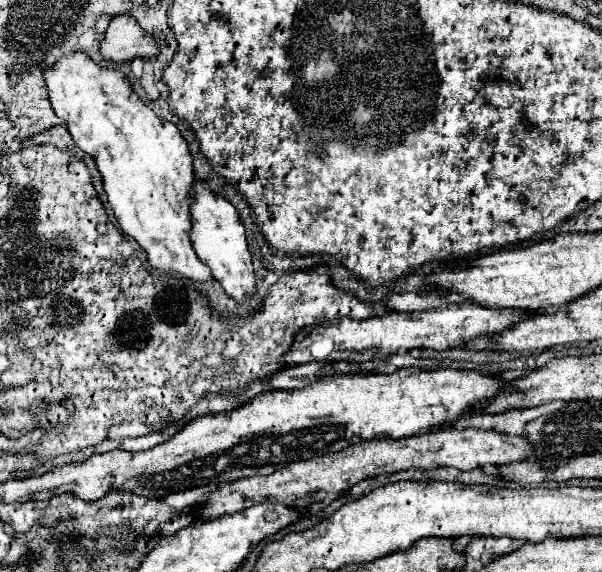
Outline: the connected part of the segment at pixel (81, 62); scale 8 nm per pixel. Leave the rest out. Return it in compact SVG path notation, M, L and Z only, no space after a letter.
M81 50L63 56L51 66L45 66L43 78L55 114L65 120L75 144L95 158L119 228L145 248L147 258L155 270L177 274L193 282L209 282L213 278L211 270L195 256L189 238L189 190L193 184L193 158L179 128L167 120L161 120L133 92L129 78L121 70L101 68L89 58L89 54Z

